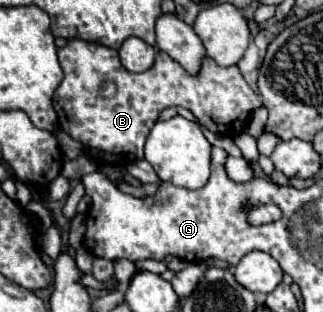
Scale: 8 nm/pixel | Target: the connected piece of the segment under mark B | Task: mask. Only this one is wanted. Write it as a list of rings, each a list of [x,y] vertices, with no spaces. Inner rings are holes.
[[[70,39],[66,47],[58,49],[58,61],[60,67],[64,71],[64,79],[58,85],[56,93],[54,93],[54,111],[58,113],[58,121],[60,127],[72,135],[74,139],[82,141],[84,145],[84,153],[96,161],[98,165],[128,165],[132,161],[138,161],[144,157],[144,141],[152,129],[152,125],[156,123],[156,117],[162,109],[166,107],[184,107],[190,109],[194,113],[194,117],[206,125],[210,131],[220,133],[220,135],[238,135],[244,131],[250,113],[254,109],[258,109],[262,105],[260,97],[248,87],[248,83],[244,81],[242,73],[238,71],[236,65],[232,67],[220,67],[218,63],[214,63],[210,57],[204,59],[202,71],[198,73],[198,77],[188,75],[168,53],[158,53],[154,65],[144,71],[144,73],[130,73],[122,67],[118,53],[110,47],[104,47],[100,43],[90,43],[90,41],[82,41],[82,39]],[[104,81],[114,81],[118,91],[114,99],[102,99],[98,95],[98,87]]]

